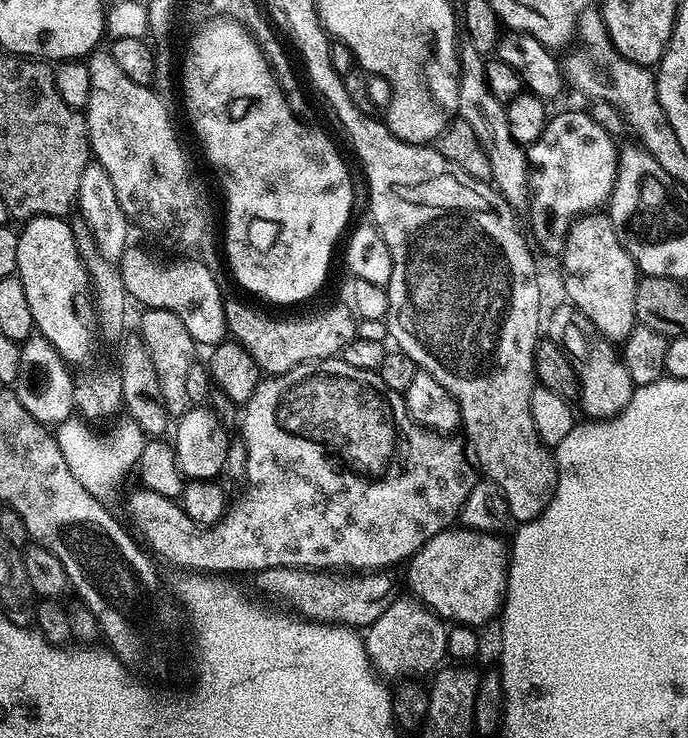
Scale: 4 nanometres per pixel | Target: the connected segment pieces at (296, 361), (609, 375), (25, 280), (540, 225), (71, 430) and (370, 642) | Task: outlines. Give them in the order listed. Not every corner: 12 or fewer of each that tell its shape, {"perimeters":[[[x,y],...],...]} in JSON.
{"perimeters":[[[228,298],[231,339],[264,374],[339,357],[357,337],[343,302],[271,320]],[[570,302],[546,336],[572,359],[584,416],[625,408],[634,391],[621,353]],[[32,216],[18,266],[35,331],[72,362],[90,288],[72,224]],[[560,112],[526,148],[531,239],[568,225],[609,203],[617,141]],[[69,418],[54,435],[86,490],[122,483],[146,434],[124,418],[105,436]],[[405,594],[363,633],[377,673],[445,663],[449,625]]]}

